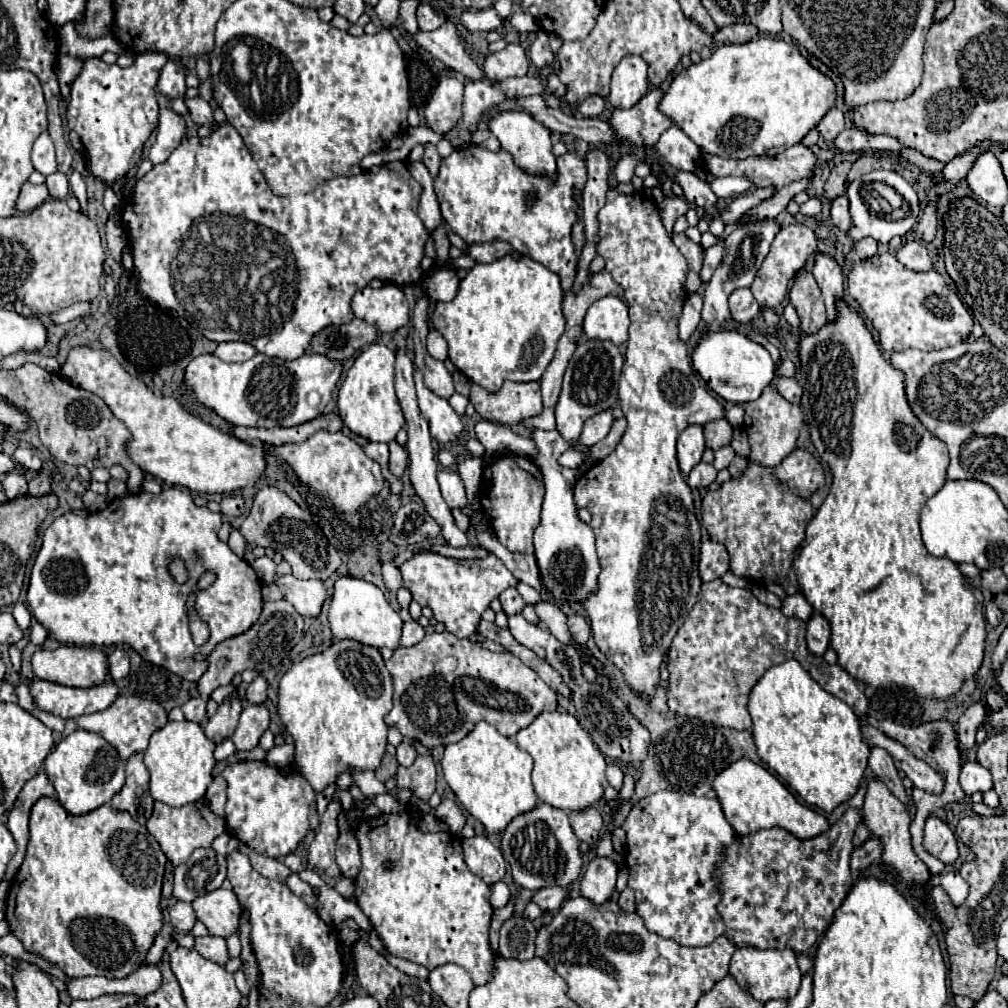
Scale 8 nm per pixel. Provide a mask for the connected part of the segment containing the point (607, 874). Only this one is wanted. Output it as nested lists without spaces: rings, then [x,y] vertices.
[[[593,857],[581,879],[581,895],[591,903],[601,905],[611,899],[611,893],[615,891],[615,879],[615,863],[605,857]]]

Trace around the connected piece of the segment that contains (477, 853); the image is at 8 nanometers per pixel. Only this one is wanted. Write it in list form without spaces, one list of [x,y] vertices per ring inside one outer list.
[[[475,835],[463,839],[463,851],[467,867],[485,883],[493,885],[505,877],[505,859],[499,847],[495,847],[487,837]]]

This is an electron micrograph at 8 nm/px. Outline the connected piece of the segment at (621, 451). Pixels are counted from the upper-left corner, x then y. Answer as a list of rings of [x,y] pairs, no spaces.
[[[615,187],[607,191],[607,203],[599,209],[597,253],[605,259],[605,271],[623,287],[623,303],[629,309],[629,339],[625,363],[619,377],[619,405],[627,419],[627,429],[615,451],[597,461],[579,477],[573,489],[575,505],[591,513],[589,527],[595,533],[601,573],[597,589],[587,595],[585,609],[591,617],[591,631],[597,647],[623,669],[625,681],[643,697],[651,697],[659,683],[659,665],[671,639],[683,625],[699,595],[699,547],[701,527],[693,507],[693,495],[677,465],[675,443],[685,425],[697,419],[721,419],[725,407],[705,387],[691,367],[687,343],[679,337],[679,315],[687,297],[687,261],[671,241],[661,223],[657,205],[645,195],[621,195]]]

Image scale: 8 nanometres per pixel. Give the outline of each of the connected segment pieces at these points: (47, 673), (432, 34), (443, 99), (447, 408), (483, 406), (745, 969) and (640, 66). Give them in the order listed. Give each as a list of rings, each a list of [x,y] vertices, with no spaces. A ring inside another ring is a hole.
[[[59,645],[55,651],[37,651],[33,655],[33,673],[39,679],[67,687],[93,687],[109,677],[107,655],[99,649],[77,645]]]
[[[447,21],[437,31],[417,31],[417,43],[429,51],[435,59],[443,61],[449,69],[463,73],[465,77],[473,81],[483,81],[485,75],[481,73],[481,67],[477,67],[471,57],[465,53],[457,29],[451,21]]]
[[[443,77],[425,107],[425,123],[435,133],[447,133],[461,117],[461,97],[465,83],[457,77]]]
[[[414,371],[413,378],[415,389],[417,389],[417,399],[419,399],[419,409],[425,415],[425,419],[429,421],[431,437],[443,447],[453,445],[463,433],[461,415],[457,415],[453,411],[453,407],[449,405],[447,399],[435,395],[433,391],[429,391],[423,385],[423,377],[419,371]]]
[[[505,381],[499,391],[487,391],[473,383],[469,401],[483,419],[503,425],[513,425],[521,419],[535,417],[543,409],[539,381]]]
[[[737,947],[731,957],[729,973],[737,983],[747,989],[757,1001],[765,1003],[769,999],[791,999],[801,985],[801,971],[797,967],[795,951],[785,949],[757,949],[757,947]]]
[[[625,57],[613,71],[607,99],[617,109],[629,109],[647,93],[647,89],[647,63],[641,57]]]

